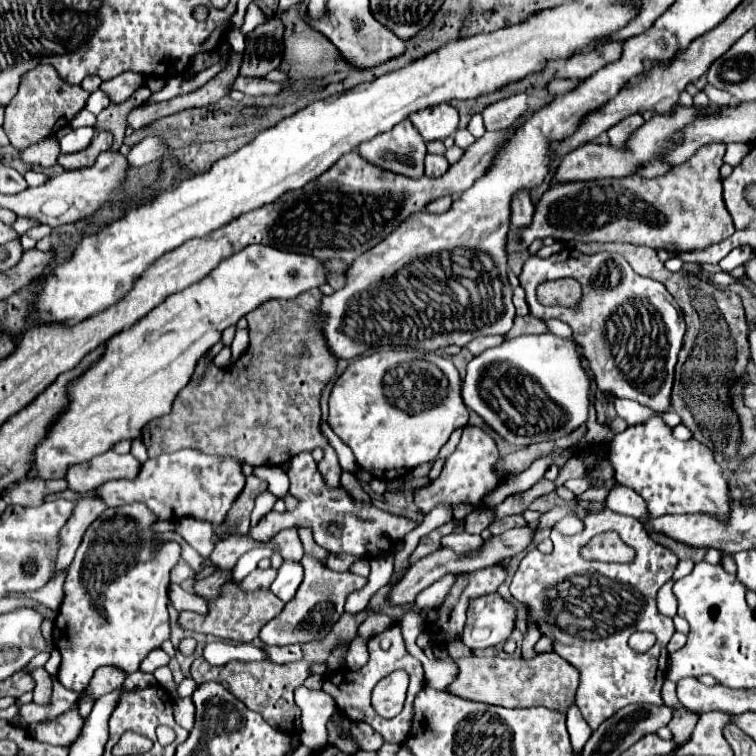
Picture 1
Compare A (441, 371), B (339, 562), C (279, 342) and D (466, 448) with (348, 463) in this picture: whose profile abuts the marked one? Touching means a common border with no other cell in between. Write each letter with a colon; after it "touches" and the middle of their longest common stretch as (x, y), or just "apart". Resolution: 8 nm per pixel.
A: touches (344, 443)
B: apart
C: touches (331, 446)
D: apart

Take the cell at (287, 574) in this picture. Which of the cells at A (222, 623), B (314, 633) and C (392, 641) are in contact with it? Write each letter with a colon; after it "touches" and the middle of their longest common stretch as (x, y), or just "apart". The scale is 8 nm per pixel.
A: touches (277, 595)
B: touches (300, 582)
C: apart

